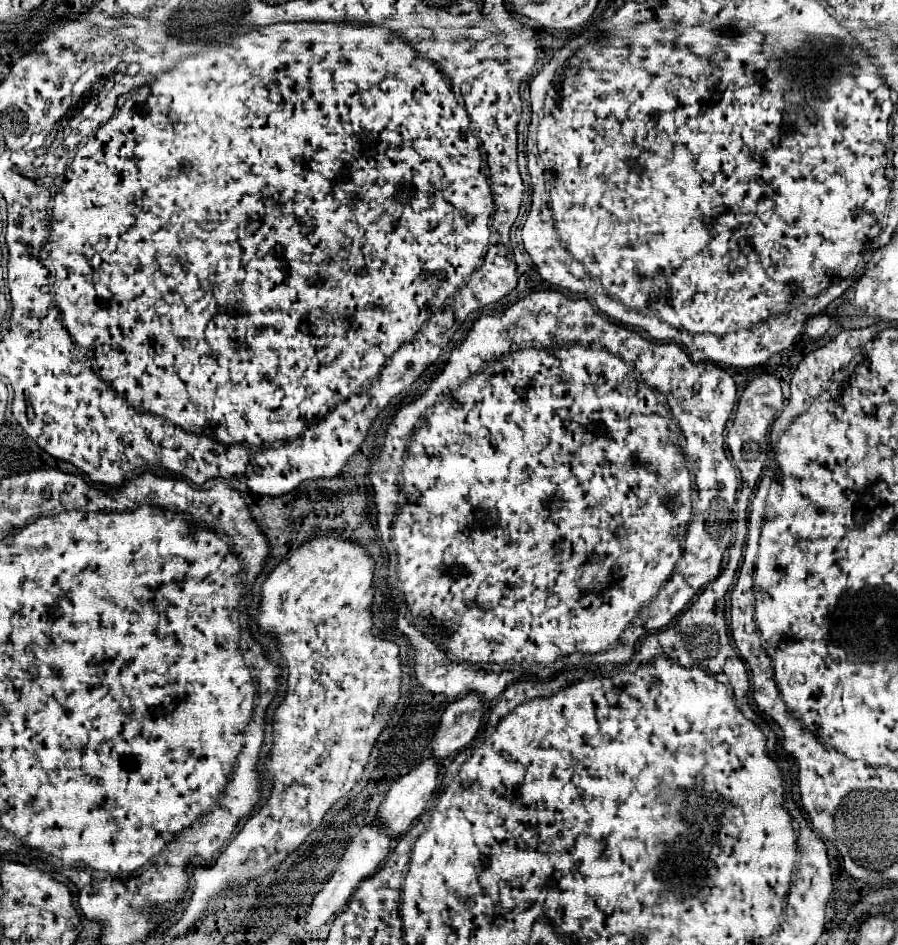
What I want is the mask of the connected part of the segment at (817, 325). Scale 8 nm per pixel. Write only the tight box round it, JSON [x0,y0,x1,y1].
[805,313,831,339]

